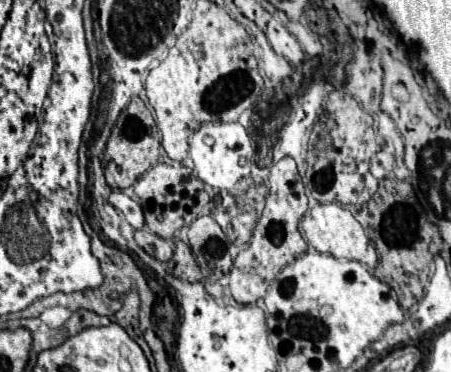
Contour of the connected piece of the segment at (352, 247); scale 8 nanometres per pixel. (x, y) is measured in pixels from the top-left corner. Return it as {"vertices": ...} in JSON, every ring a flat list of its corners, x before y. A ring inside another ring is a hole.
{"vertices":[[320,203,312,207,312,211,308,213,308,219,306,217,302,219,302,229,304,229,304,239,322,253,332,253,334,257,340,257,340,259,362,261,368,267,376,267,378,263,376,247,366,235,364,227,352,217,352,213,346,207,338,203]]}

